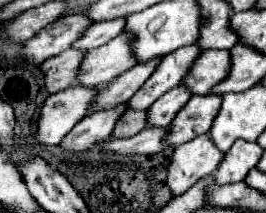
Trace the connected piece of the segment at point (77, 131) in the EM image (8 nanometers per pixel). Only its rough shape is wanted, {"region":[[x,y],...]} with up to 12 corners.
{"region":[[118,110],[84,116],[60,148],[80,154],[108,140]]}

